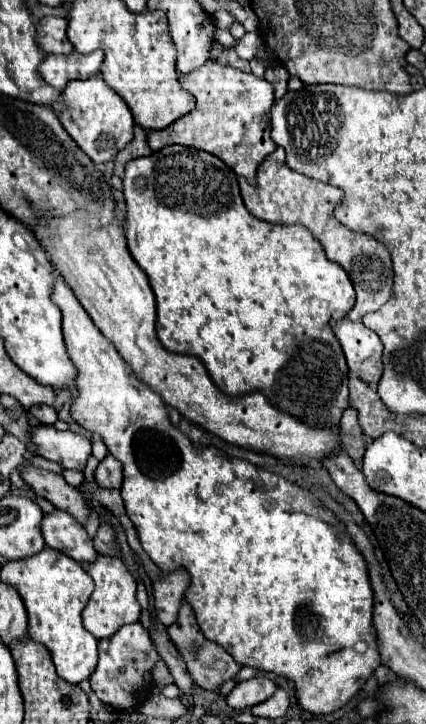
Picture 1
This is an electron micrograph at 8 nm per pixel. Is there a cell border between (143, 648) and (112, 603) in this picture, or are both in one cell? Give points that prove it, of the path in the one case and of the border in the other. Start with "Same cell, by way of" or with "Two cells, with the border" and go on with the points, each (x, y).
Two cells, with the border (99, 641), (104, 638), (110, 638), (118, 630), (121, 630), (122, 626), (139, 621)

